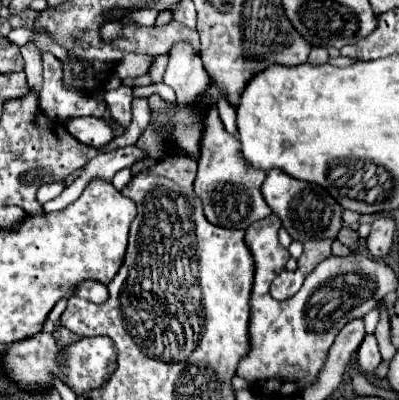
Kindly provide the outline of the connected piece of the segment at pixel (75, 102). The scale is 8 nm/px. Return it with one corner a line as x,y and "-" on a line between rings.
43,52
43,90
39,94
39,106
51,120
67,120
73,116
101,118
105,112
103,102
63,84
63,64
51,52

